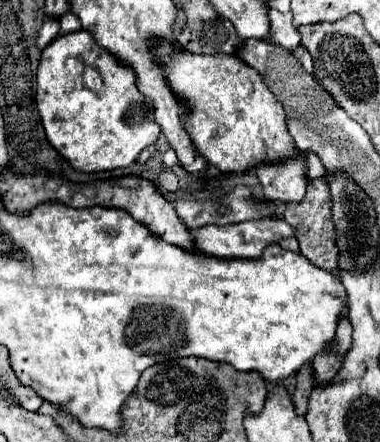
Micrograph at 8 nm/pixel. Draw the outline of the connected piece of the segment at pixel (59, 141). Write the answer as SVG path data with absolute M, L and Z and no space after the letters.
M87 30L61 34L43 50L37 70L35 102L49 144L79 172L127 168L139 158L143 148L157 142L161 132L153 118L153 102L135 86L135 72L131 68L119 66L113 54L101 48Z

